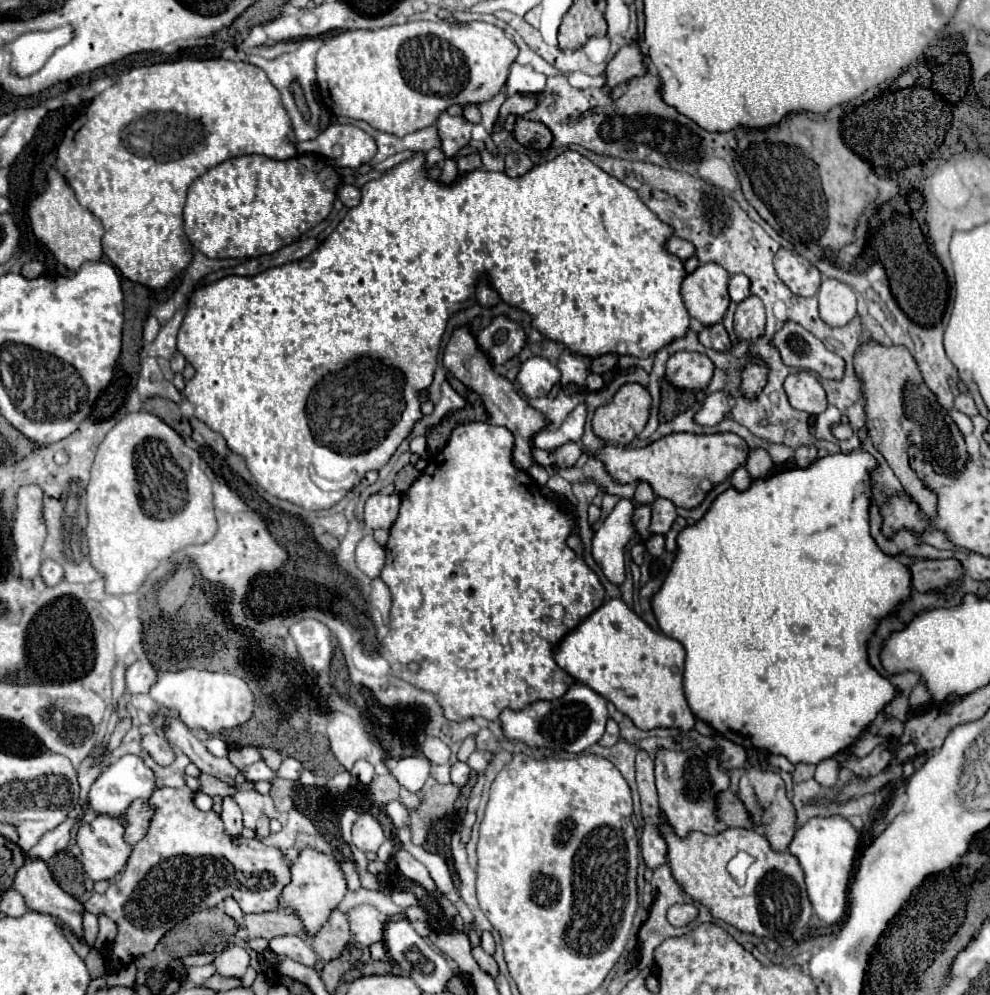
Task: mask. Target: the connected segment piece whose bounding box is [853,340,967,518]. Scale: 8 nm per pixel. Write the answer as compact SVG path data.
M867 340L857 348L853 364L859 376L861 394L865 396L865 422L873 446L887 460L905 492L919 504L923 514L927 518L935 516L937 496L919 480L919 476L915 476L909 448L921 448L923 458L935 468L935 472L961 472L967 462L967 446L961 430L949 416L945 416L935 394L923 384L919 366L907 348L895 344L883 346L877 340Z

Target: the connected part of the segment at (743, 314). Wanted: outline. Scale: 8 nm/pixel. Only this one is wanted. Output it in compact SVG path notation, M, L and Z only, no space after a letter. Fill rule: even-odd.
M749 296L735 310L735 336L755 344L765 334L765 306L757 296Z

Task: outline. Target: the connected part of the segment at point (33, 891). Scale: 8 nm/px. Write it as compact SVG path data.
M25 854L25 862L15 874L13 888L23 894L29 910L61 918L71 930L81 934L83 906L77 898L69 896L55 884L47 864L41 858Z

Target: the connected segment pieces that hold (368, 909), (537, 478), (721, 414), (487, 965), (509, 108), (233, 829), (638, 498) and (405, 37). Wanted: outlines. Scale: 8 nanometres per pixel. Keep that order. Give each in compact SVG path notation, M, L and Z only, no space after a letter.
M357 906L347 914L353 940L361 946L371 946L379 940L383 940L383 922L379 918L379 912L373 906Z
M534 463L528 470L529 475L531 476L532 480L538 484L539 486L544 486L546 485L548 479L549 479L549 474L546 471L546 469Z
M715 392L705 398L701 410L693 416L693 420L699 426L715 426L717 422L721 422L725 418L725 414L731 410L731 406L733 406L733 398L729 400L729 404L723 404L723 394Z
M477 946L477 948L473 948L473 958L475 958L475 962L479 964L479 968L481 968L483 972L487 972L487 974L493 976L493 978L497 978L497 974L499 974L499 966L497 966L497 962L495 962L493 956L485 954L483 948Z
M517 94L509 96L509 98L503 102L501 110L499 110L499 120L497 120L497 124L495 124L495 130L497 130L497 132L503 130L503 124L505 124L505 120L507 120L509 114L523 116L525 112L533 110L533 106L535 106L535 98L521 98L521 96L517 96Z
M223 796L221 806L223 806L221 818L223 818L223 824L225 824L227 832L229 832L231 836L241 834L241 830L243 830L243 824L241 824L241 810L239 810L237 802L233 800L233 796Z
M639 482L637 490L635 490L635 502L637 504L649 504L655 500L655 492L647 482Z
M415 20L415 22L405 22L399 26L385 26L379 30L347 30L341 32L337 36L331 36L316 56L316 73L317 87L323 104L335 114L335 116L347 116L353 120L363 120L369 126L373 126L379 132L385 134L393 134L393 136L405 136L423 128L429 128L435 124L435 120L439 118L441 112L445 112L449 106L457 104L457 106L467 106L467 104L483 104L487 100L491 100L495 94L499 94L505 88L507 76L509 76L509 66L515 62L517 58L517 44L513 42L513 38L509 38L501 28L487 24L487 22L427 22L427 20Z

